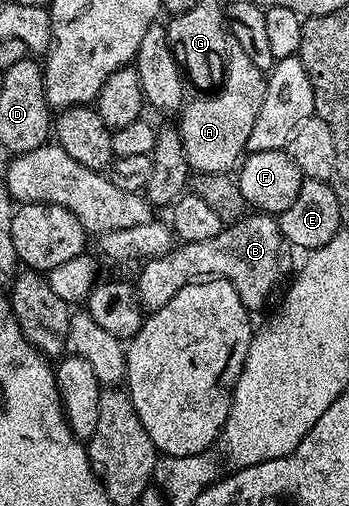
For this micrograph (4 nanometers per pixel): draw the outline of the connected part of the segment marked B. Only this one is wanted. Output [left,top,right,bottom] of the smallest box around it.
[135,214,294,313]

